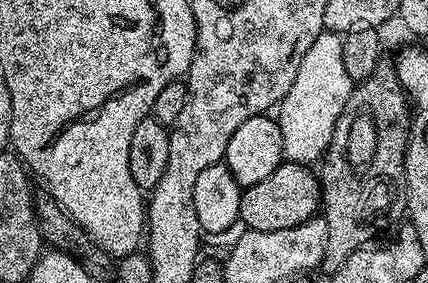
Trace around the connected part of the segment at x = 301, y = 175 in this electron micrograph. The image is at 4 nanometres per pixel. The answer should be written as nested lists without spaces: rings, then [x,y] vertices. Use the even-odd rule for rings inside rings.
[[[286,161],[260,183],[247,186],[241,195],[239,222],[256,231],[280,231],[298,226],[315,216],[321,208],[321,184],[310,175],[305,164]]]

